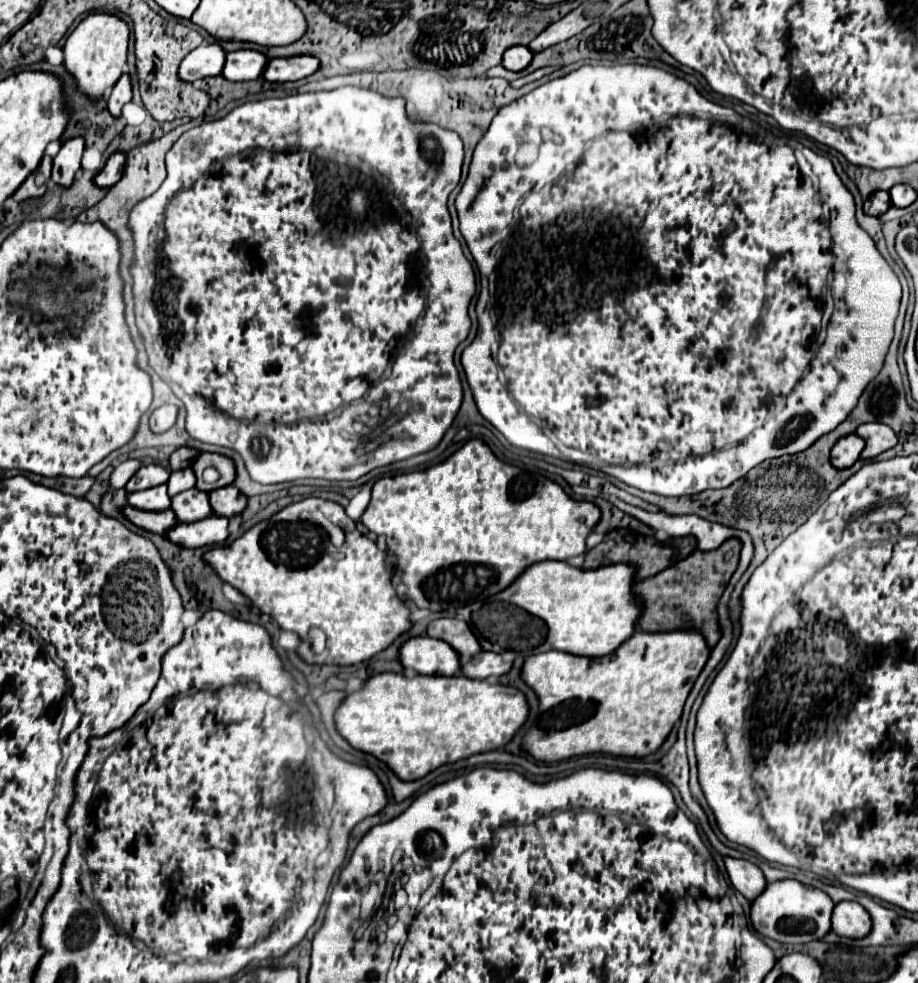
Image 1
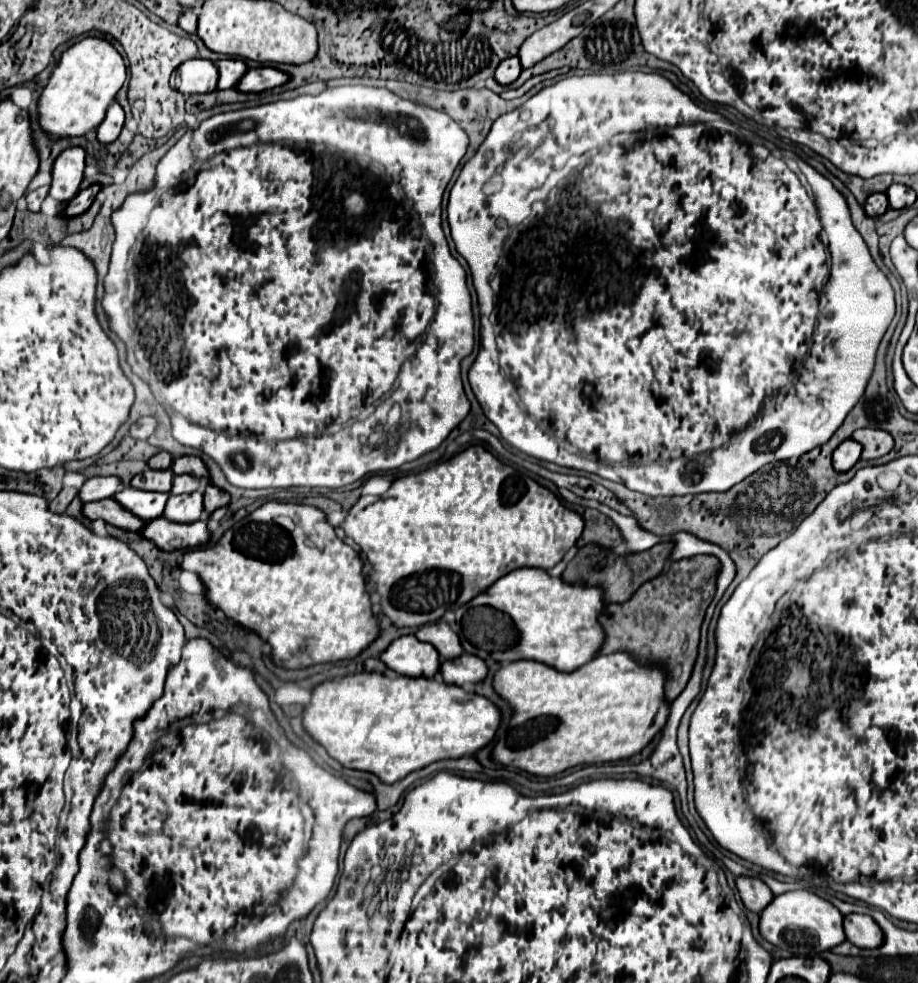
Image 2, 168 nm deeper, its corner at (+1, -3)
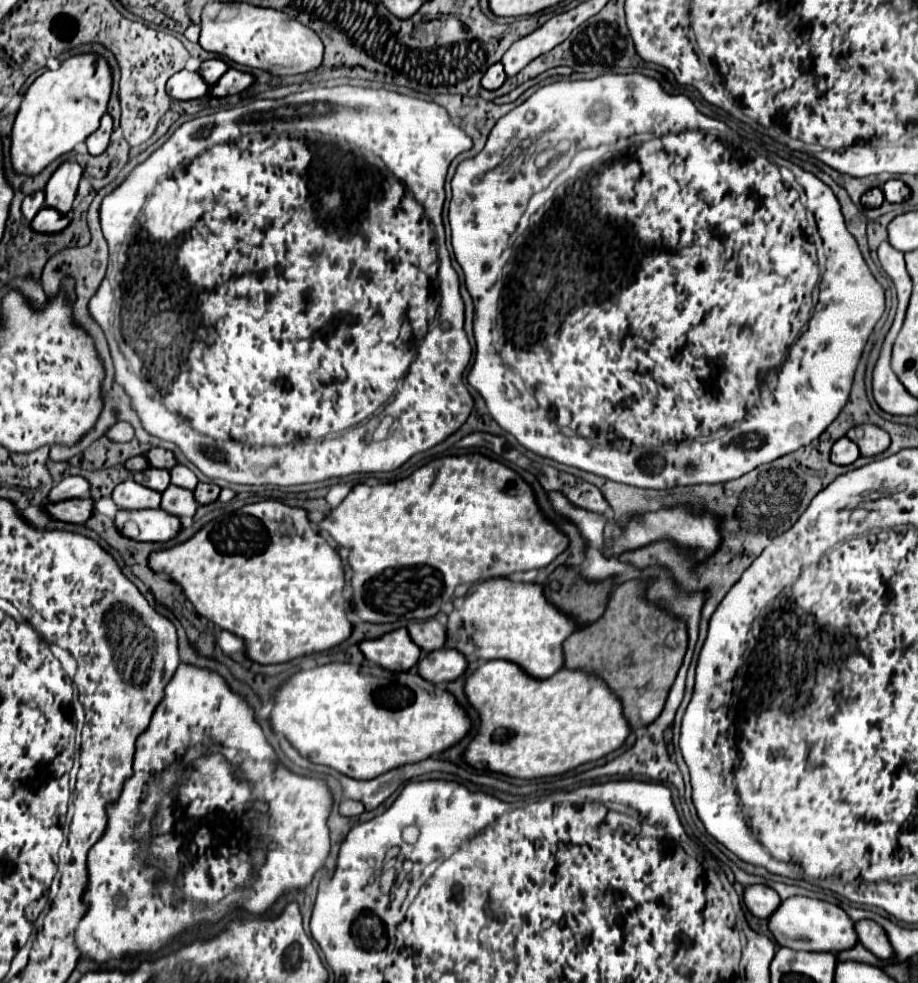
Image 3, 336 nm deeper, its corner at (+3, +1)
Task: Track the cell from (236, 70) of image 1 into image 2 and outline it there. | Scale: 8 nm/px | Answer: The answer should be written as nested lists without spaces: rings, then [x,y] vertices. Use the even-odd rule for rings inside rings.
[[[221,59],[215,65],[217,65],[217,71],[219,71],[217,89],[233,87],[247,71],[247,67],[245,67],[245,63],[241,59]]]

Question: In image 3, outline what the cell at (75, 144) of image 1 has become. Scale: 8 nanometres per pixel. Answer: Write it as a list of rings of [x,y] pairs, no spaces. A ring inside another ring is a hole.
[[[65,161],[57,167],[45,187],[45,205],[61,213],[69,213],[73,199],[77,195],[77,185],[81,179],[81,165],[75,161]]]

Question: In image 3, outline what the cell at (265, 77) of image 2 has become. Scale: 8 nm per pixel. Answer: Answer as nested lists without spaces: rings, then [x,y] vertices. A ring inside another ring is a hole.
[[[229,69],[215,87],[211,87],[211,95],[215,97],[225,97],[225,95],[235,95],[241,93],[243,89],[247,89],[251,83],[255,81],[255,77],[251,73],[245,71],[237,71],[237,69]]]

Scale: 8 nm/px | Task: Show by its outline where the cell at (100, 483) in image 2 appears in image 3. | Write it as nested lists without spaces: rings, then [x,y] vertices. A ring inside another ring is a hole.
[[[65,477],[63,481],[59,481],[49,495],[49,501],[65,501],[65,499],[73,499],[73,497],[87,497],[91,491],[91,485],[85,477]]]

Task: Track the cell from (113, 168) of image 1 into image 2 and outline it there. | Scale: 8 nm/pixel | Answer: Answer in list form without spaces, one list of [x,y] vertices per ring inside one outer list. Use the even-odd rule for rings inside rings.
[[[91,185],[91,187],[87,187],[87,189],[83,189],[75,199],[71,199],[69,201],[69,205],[61,211],[61,217],[65,217],[65,219],[71,219],[71,217],[77,217],[77,215],[81,215],[81,213],[85,213],[89,207],[91,207],[91,203],[93,203],[93,199],[95,199],[95,195],[99,193],[99,185]]]

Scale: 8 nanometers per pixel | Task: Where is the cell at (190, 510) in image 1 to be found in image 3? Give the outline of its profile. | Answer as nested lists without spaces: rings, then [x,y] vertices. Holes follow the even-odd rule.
[[[169,485],[163,491],[161,509],[171,513],[171,515],[175,515],[175,517],[193,517],[195,509],[197,509],[197,501],[195,501],[193,491]]]

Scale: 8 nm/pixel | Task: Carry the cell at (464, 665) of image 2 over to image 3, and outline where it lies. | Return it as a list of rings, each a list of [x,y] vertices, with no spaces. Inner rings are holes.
[[[439,649],[431,651],[417,663],[419,675],[431,683],[443,683],[443,681],[455,681],[467,671],[467,659],[463,653],[455,649]]]

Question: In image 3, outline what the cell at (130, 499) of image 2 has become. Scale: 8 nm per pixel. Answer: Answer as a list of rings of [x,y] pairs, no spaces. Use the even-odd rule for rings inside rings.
[[[131,477],[123,483],[119,483],[113,491],[113,501],[119,505],[119,509],[125,511],[139,511],[139,509],[159,509],[161,493],[143,487],[135,483]]]

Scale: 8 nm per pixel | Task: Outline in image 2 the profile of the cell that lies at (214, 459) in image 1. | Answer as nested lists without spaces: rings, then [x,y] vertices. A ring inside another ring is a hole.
[[[177,457],[171,463],[171,471],[175,475],[181,475],[181,473],[191,473],[195,477],[205,477],[207,475],[207,469],[205,469],[205,465],[199,457]]]

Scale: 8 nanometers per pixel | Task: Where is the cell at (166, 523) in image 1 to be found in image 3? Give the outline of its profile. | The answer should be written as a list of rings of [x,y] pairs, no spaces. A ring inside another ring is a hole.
[[[91,497],[85,499],[67,499],[61,503],[49,503],[47,511],[53,519],[67,523],[85,523],[93,513],[95,501]]]

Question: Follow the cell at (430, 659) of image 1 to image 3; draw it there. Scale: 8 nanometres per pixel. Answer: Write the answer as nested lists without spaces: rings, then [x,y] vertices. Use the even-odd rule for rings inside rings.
[[[395,629],[379,639],[373,641],[363,641],[359,643],[359,649],[363,655],[389,669],[389,671],[409,671],[417,665],[421,649],[411,641],[407,629]]]

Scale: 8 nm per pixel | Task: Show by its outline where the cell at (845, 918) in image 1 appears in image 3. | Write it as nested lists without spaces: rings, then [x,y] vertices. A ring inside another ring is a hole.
[[[861,919],[855,923],[855,933],[859,943],[875,953],[879,959],[889,959],[891,957],[891,943],[885,935],[885,931],[871,919]]]

